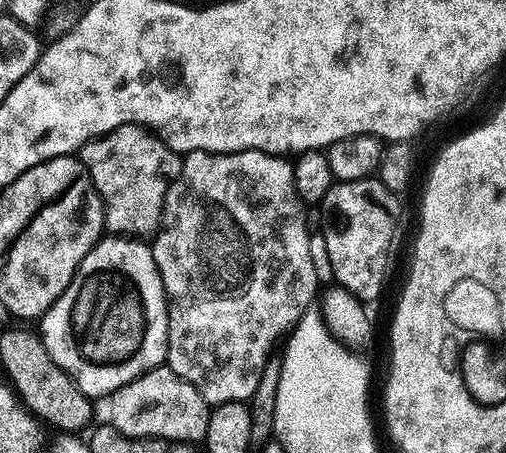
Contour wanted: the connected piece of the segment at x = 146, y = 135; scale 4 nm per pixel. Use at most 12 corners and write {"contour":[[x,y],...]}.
{"contour":[[125,124],[80,150],[105,231],[153,237],[183,157]]}

